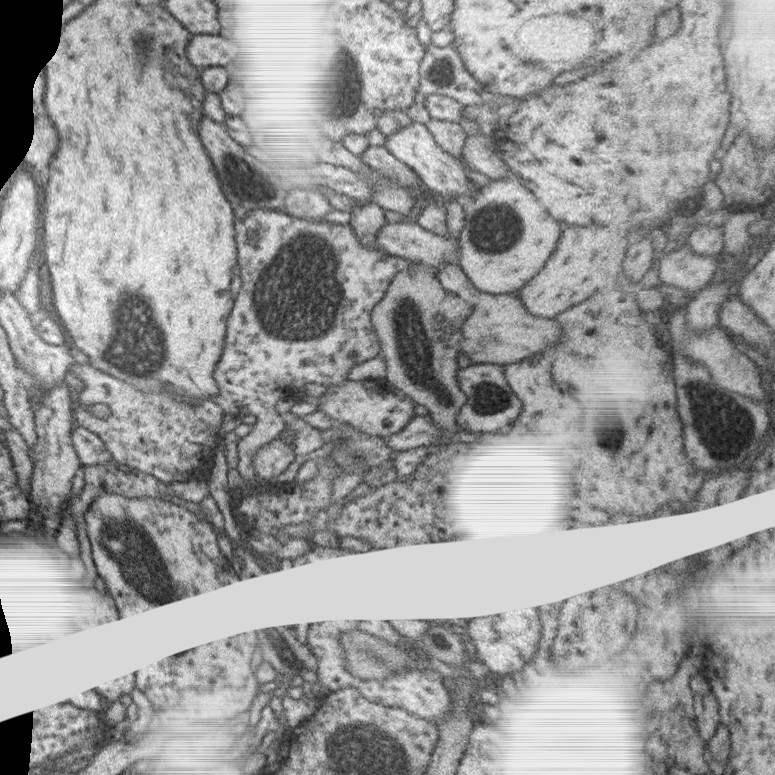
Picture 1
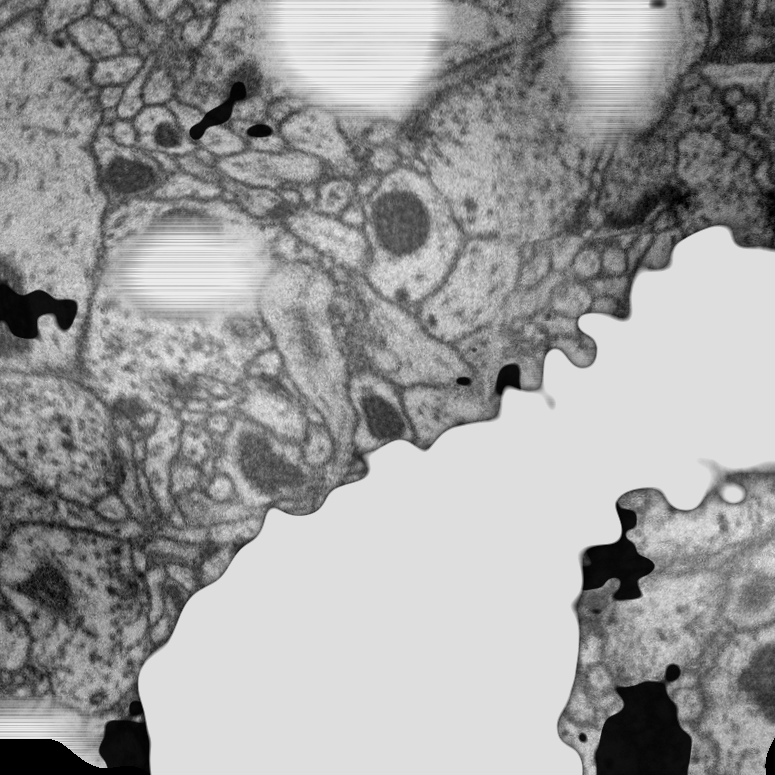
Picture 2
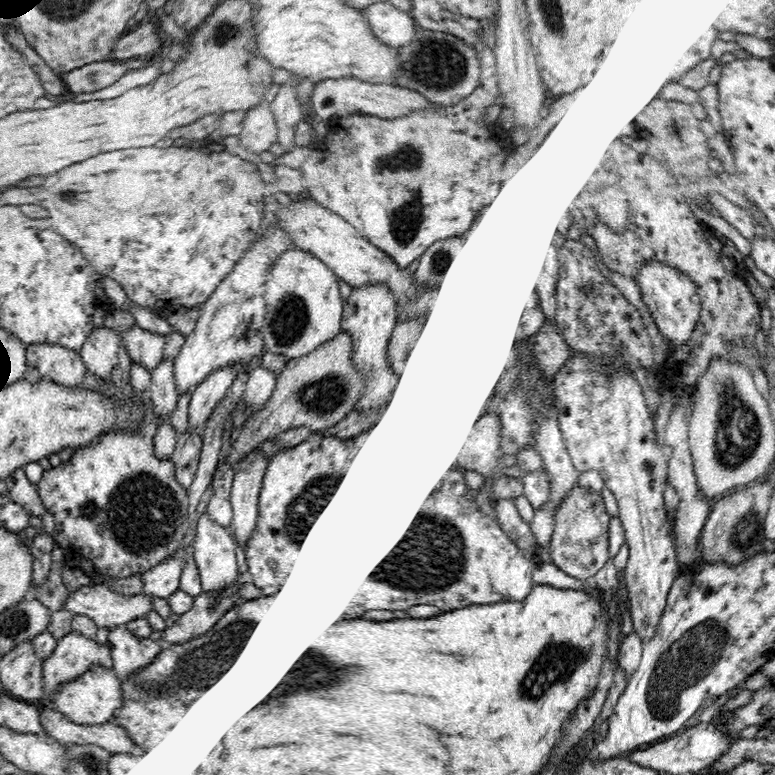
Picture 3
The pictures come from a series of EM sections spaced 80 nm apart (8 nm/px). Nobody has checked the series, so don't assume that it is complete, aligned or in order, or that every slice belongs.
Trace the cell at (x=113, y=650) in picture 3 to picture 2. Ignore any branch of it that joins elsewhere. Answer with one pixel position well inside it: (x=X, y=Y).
(x=119, y=70)

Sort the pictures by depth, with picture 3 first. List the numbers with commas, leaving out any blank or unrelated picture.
3, 1, 2

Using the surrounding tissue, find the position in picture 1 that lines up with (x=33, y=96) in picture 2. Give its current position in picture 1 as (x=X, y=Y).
(x=135, y=62)

